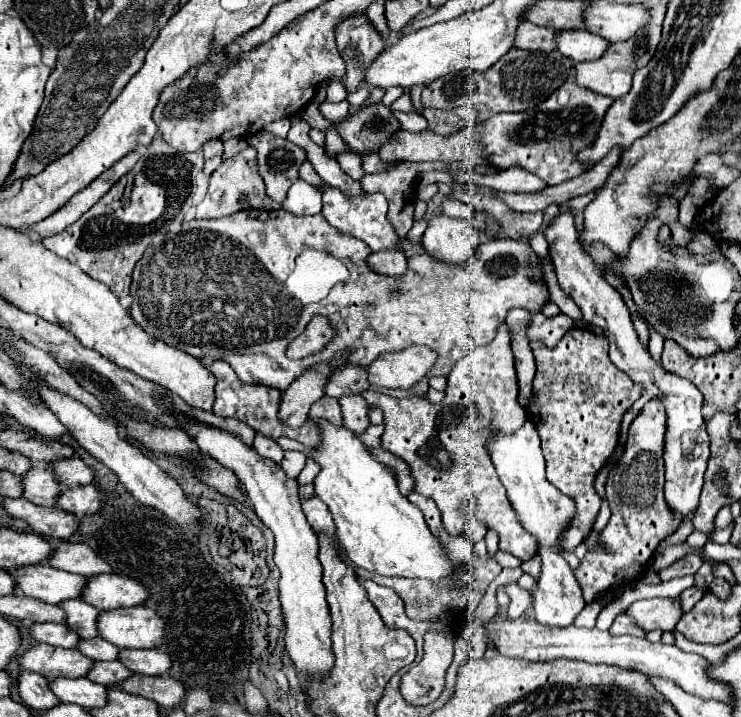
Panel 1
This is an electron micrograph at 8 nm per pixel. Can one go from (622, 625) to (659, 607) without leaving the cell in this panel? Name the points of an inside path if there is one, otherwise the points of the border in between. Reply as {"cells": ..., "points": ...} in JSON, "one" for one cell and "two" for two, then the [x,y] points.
{"cells":"two","points":[[625,613],[627,613],[629,617],[632,617],[633,621],[636,621],[637,625],[640,626],[640,628],[642,628],[647,633]]}

